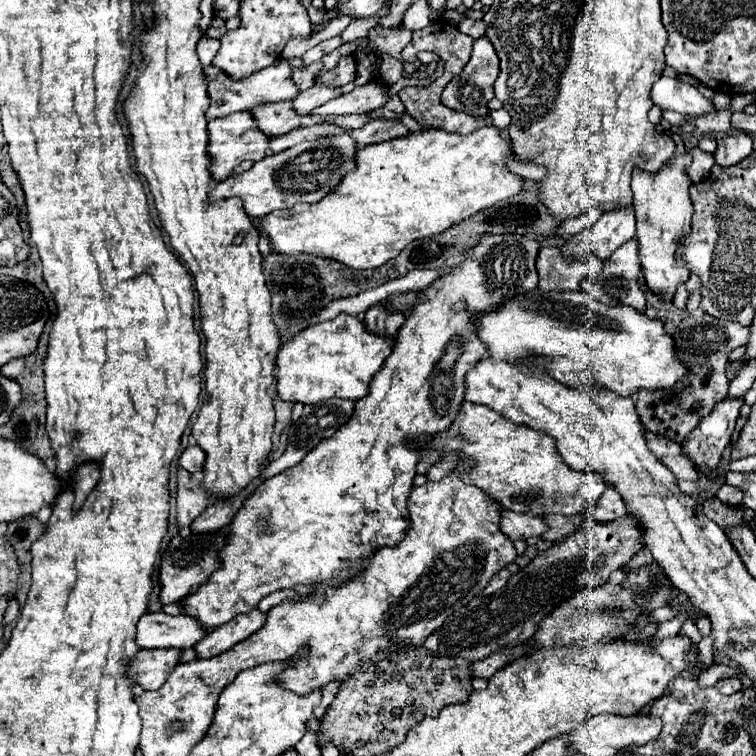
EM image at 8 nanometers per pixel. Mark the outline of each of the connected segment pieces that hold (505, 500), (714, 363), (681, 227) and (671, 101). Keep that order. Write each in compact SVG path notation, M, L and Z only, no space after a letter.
M462 402L458 420L450 430L426 440L426 446L442 446L440 456L448 450L458 450L464 458L474 460L476 468L464 474L464 482L488 492L502 508L528 516L586 514L608 488L602 474L572 470L558 454L552 436L514 424L484 404Z
M696 312L694 316L688 316L680 322L680 326L674 332L676 348L688 364L692 364L692 372L688 374L688 380L684 384L676 384L676 388L668 392L638 392L636 400L636 412L642 420L642 424L656 434L668 436L674 442L684 442L688 438L688 432L700 424L704 416L708 416L716 402L720 402L728 392L728 378L726 378L726 364L728 354L748 344L750 326L742 326L738 322L716 322L714 316Z
M682 150L680 154L668 158L668 162L658 172L644 172L640 168L634 168L632 172L636 236L640 242L640 264L644 270L644 280L652 292L662 294L666 300L672 300L676 286L686 282L690 276L690 270L676 262L676 250L690 234L690 218L694 214L688 192L692 182L686 172L690 162L690 152Z
M662 76L654 84L652 100L662 110L674 110L684 116L706 116L710 112L716 112L714 104L704 98L698 88L668 76Z

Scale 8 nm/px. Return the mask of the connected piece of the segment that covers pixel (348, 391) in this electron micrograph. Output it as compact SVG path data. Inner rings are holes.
M338 314L332 320L314 324L300 332L296 340L282 346L276 360L276 390L282 400L316 404L328 398L360 400L368 394L368 384L390 356L394 340L368 332L362 320Z

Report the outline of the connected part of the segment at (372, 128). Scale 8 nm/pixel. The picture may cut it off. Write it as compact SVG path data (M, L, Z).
M370 120L368 126L358 128L348 132L352 138L356 138L358 148L368 146L368 144L376 144L376 142L386 142L398 136L406 136L408 128L400 122L400 120Z

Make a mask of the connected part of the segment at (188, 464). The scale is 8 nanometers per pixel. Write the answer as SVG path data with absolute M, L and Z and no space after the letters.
M188 446L180 456L180 466L192 474L202 474L204 468L204 450L200 446Z

